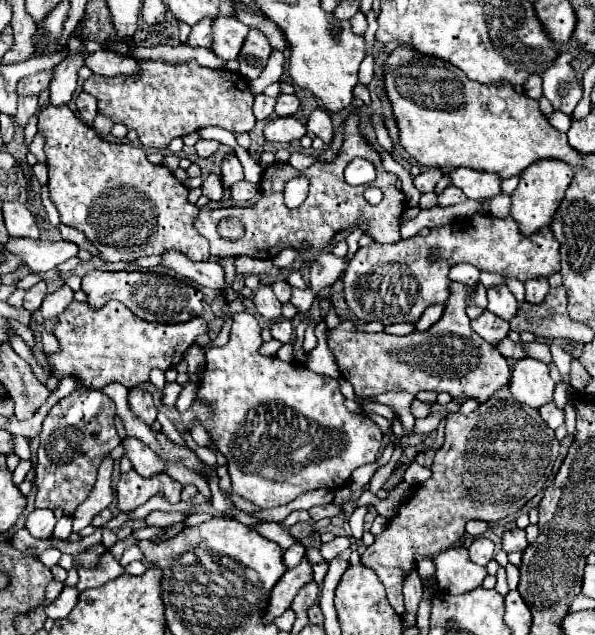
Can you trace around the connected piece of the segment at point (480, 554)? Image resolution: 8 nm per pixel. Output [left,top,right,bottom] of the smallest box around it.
[469,537,495,565]

